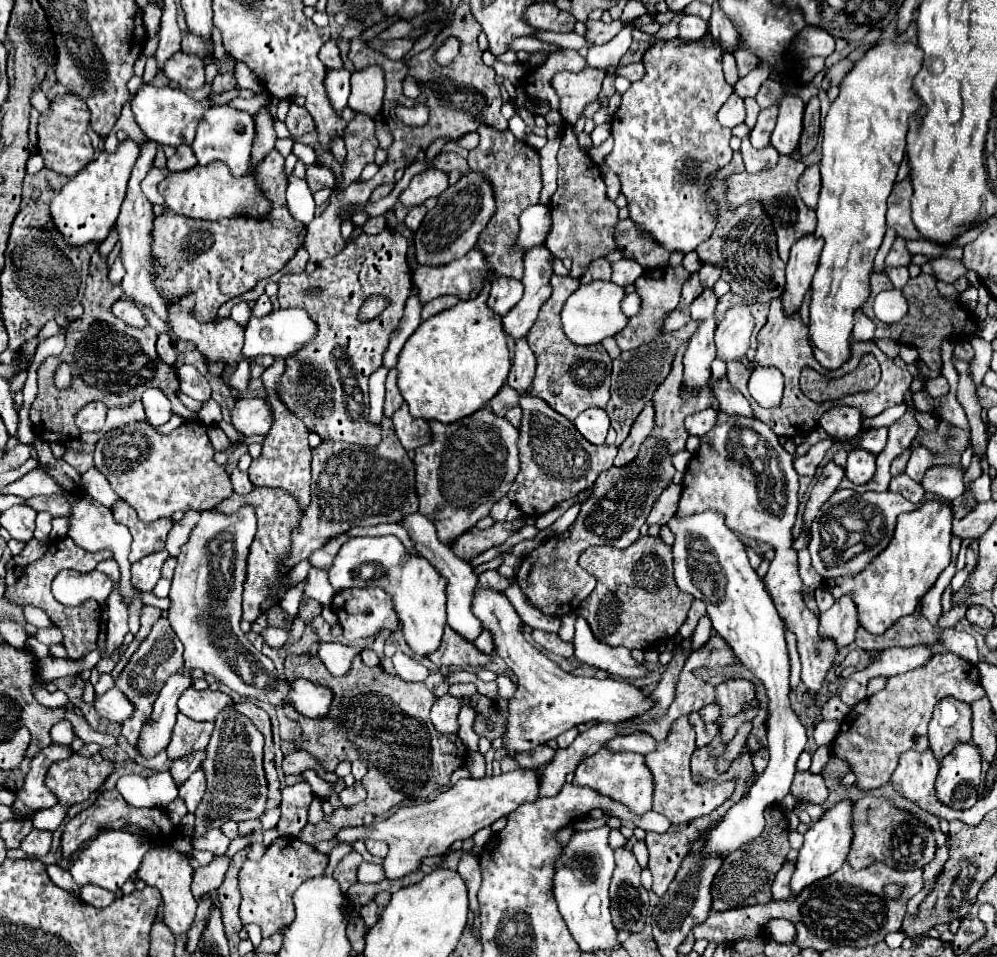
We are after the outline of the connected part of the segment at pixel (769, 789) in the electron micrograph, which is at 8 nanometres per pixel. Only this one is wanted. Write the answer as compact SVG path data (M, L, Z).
M705 511L687 519L673 517L669 523L671 531L675 533L675 579L677 587L685 593L691 593L695 599L705 601L707 613L713 621L713 629L727 639L733 647L739 661L765 685L767 689L767 749L769 749L769 765L767 769L755 779L749 793L743 795L713 827L705 843L695 859L707 859L711 855L727 857L739 847L755 841L765 829L763 811L773 805L775 801L783 799L795 775L795 765L799 755L805 749L807 733L801 725L797 713L791 709L789 701L789 651L785 643L785 625L779 617L773 599L765 591L763 581L757 577L755 569L749 565L747 553L739 537L725 527L725 519L721 513Z

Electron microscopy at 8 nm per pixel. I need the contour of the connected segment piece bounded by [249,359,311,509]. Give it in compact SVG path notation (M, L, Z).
M275 359L275 363L263 371L263 385L267 389L267 401L273 407L275 423L265 437L263 451L257 459L253 459L249 467L249 479L255 487L281 487L291 491L301 507L305 509L309 503L309 487L311 487L311 447L309 447L309 429L301 419L297 419L287 405L279 397L279 383L285 373L285 361Z

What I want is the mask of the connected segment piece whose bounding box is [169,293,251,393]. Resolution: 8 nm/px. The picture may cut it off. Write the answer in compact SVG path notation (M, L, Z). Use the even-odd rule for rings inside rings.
M195 293L181 295L175 303L169 305L169 323L171 323L173 333L175 333L179 339L193 341L193 343L197 345L197 349L199 349L209 361L237 363L237 369L235 369L235 373L231 375L231 387L235 387L239 393L245 393L245 391L247 391L247 385L249 385L249 379L251 379L251 375L249 375L249 371L251 371L251 361L241 355L241 349L243 349L243 329L241 329L231 317L213 319L213 321L209 321L209 323L203 323L203 321L199 321L199 319L195 317L193 307L195 307Z

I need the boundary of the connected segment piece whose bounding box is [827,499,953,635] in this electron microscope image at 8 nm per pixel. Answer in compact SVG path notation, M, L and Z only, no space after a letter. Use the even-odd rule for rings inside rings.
M937 499L923 501L923 505L915 511L899 515L891 543L877 555L877 559L871 561L871 565L867 565L867 571L859 573L857 577L831 579L827 581L827 587L835 599L851 593L853 601L857 603L859 623L869 633L879 635L903 615L911 615L917 601L951 563L951 525L953 511L947 503Z

